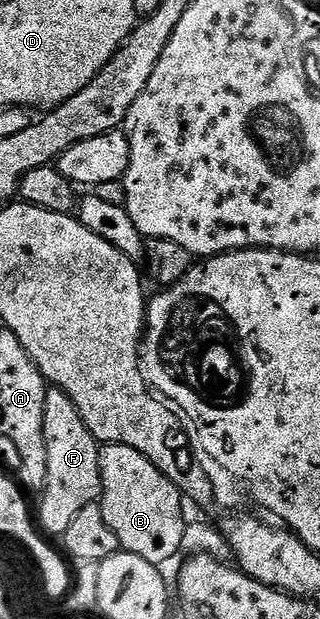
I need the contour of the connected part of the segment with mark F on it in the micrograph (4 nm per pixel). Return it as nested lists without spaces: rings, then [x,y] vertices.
[[[48,387],[45,394],[45,454],[49,458],[47,477],[41,489],[43,497],[39,500],[39,512],[37,508],[37,524],[48,537],[61,538],[69,530],[73,518],[85,510],[85,506],[96,503],[102,494],[101,469],[98,466],[99,441],[89,434],[89,426],[81,422],[81,414],[77,414],[77,406],[73,406],[73,398],[65,394],[60,388]]]

